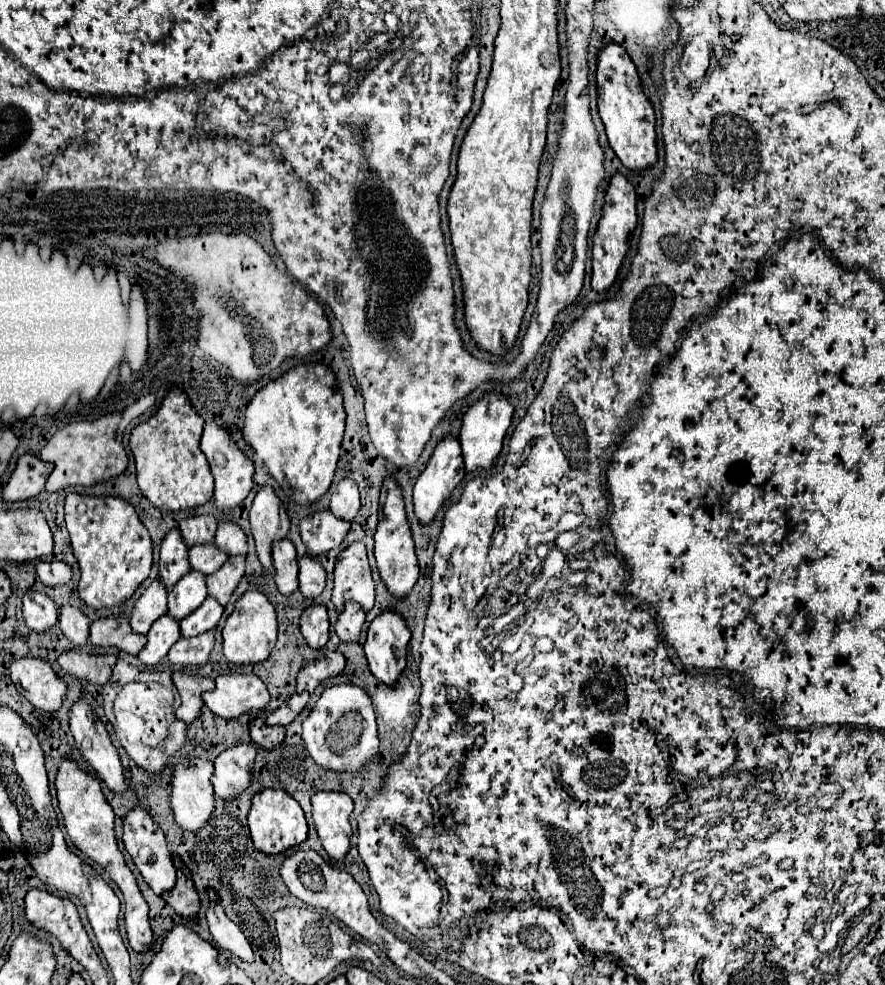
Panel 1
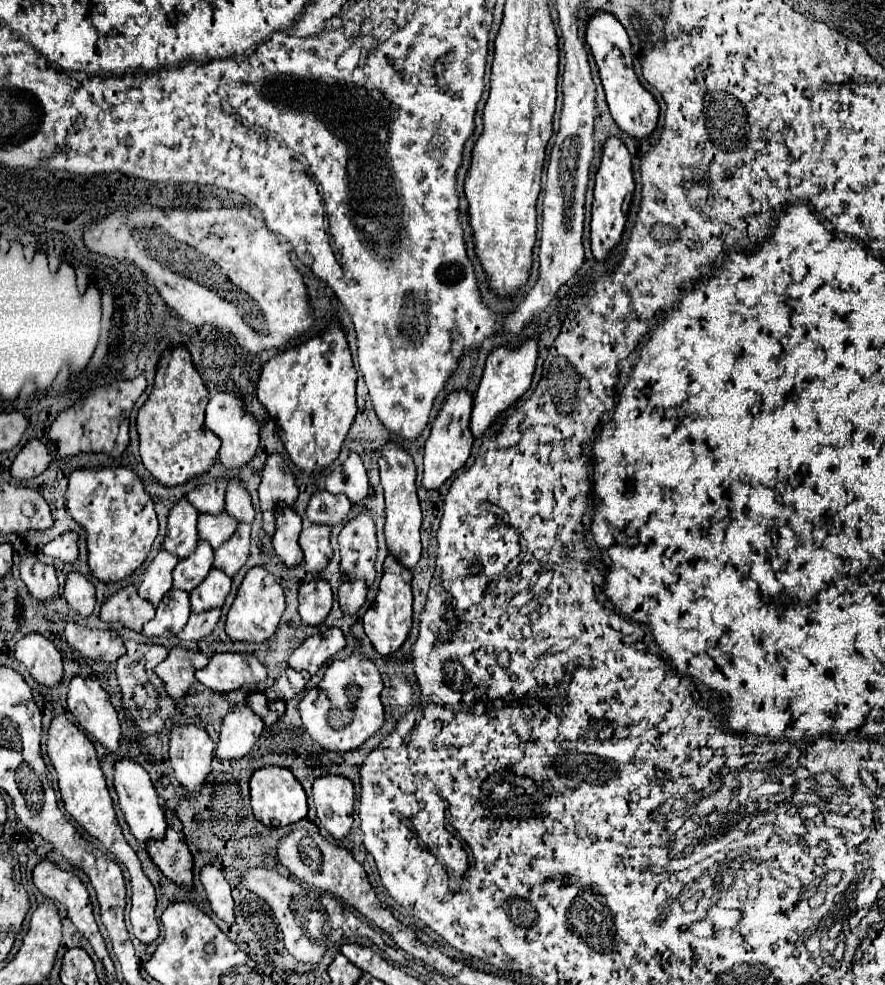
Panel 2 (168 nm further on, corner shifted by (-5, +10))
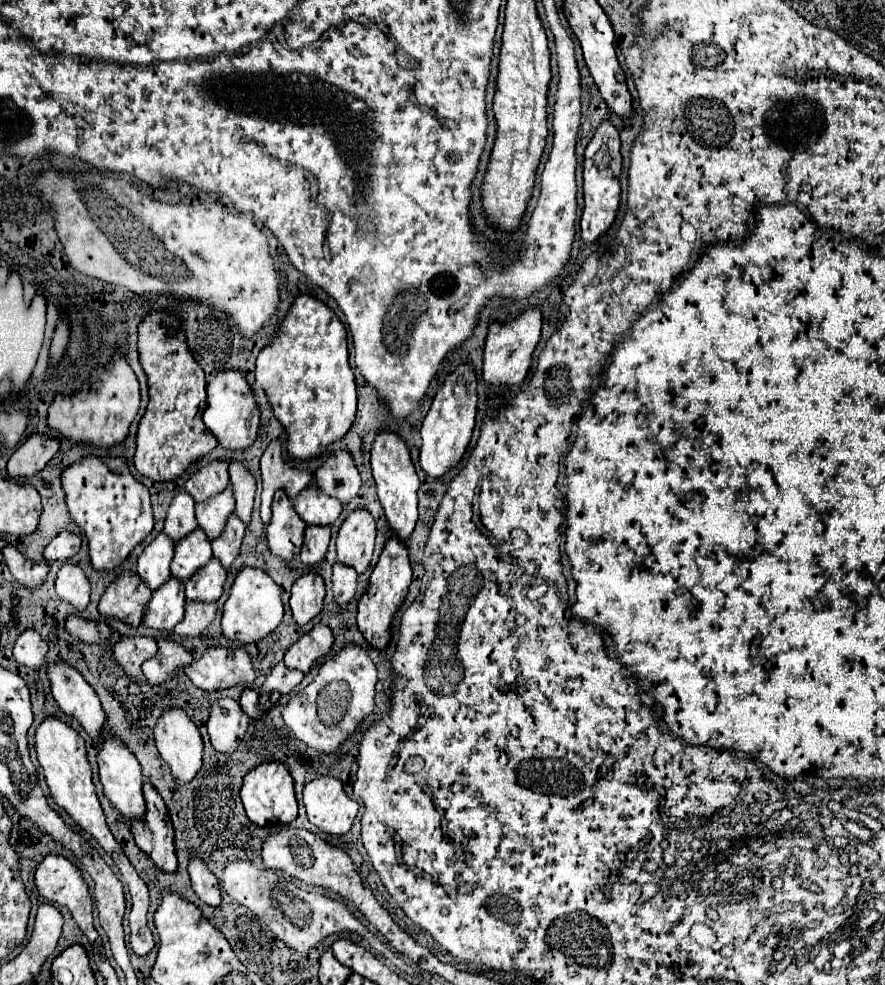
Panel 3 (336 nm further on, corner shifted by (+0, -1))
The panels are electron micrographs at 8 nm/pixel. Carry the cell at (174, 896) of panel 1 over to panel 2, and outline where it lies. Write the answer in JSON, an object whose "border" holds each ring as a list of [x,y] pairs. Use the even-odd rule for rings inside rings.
{"border":[[[165,808],[165,820],[167,830],[161,840],[149,840],[147,852],[153,858],[153,862],[159,866],[159,870],[173,880],[175,884],[187,884],[193,882],[193,856],[185,844],[183,826],[173,810]]]}

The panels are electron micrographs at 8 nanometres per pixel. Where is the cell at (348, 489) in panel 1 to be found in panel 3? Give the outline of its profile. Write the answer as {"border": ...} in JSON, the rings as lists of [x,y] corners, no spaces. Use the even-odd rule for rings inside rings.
{"border":[[[336,451],[318,471],[318,489],[330,497],[336,497],[344,505],[350,503],[360,491],[360,473],[348,451]]]}

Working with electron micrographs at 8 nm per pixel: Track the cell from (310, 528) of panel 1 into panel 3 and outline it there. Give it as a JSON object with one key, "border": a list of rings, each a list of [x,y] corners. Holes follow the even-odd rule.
{"border":[[[316,485],[306,487],[296,499],[296,513],[306,525],[332,525],[342,513],[342,503],[318,491]]]}

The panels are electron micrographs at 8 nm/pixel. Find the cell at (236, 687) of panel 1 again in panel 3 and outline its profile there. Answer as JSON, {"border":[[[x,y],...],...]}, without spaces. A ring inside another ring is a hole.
{"border":[[[210,647],[204,655],[184,669],[188,679],[202,691],[226,691],[238,683],[252,685],[256,675],[244,649]]]}

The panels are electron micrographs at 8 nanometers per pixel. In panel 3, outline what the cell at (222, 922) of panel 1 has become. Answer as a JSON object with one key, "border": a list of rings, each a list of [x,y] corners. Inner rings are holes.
{"border":[[[192,859],[188,865],[188,873],[190,873],[192,889],[200,897],[200,901],[204,901],[210,907],[218,907],[222,903],[222,895],[220,895],[218,881],[208,871],[208,867],[200,859]]]}

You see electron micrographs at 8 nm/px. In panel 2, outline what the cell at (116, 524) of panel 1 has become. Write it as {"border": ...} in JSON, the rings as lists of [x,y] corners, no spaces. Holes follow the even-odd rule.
{"border":[[[125,466],[117,468],[81,468],[71,472],[67,486],[67,508],[71,516],[85,528],[87,532],[87,550],[89,550],[89,568],[95,578],[103,582],[117,582],[131,576],[147,558],[151,544],[157,536],[157,516],[153,508],[153,500],[145,492],[141,478]]]}

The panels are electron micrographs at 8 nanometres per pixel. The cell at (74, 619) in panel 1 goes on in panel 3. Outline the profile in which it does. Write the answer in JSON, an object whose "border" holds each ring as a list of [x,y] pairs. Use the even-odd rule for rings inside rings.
{"border":[[[64,565],[56,577],[56,595],[82,613],[90,601],[90,583],[84,571],[74,565]]]}

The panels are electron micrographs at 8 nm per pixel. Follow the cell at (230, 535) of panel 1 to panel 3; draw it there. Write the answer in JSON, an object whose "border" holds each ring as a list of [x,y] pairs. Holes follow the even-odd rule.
{"border":[[[240,463],[230,465],[230,487],[232,487],[234,499],[236,499],[234,513],[238,515],[238,519],[248,523],[250,515],[252,515],[256,483],[254,483],[252,475],[246,471],[244,465],[240,465]]]}

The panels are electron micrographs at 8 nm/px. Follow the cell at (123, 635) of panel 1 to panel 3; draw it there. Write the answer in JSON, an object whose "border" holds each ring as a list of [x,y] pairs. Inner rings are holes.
{"border":[[[126,571],[112,583],[98,603],[102,619],[114,617],[124,621],[130,627],[138,627],[146,615],[146,607],[152,591],[138,579],[136,573]]]}

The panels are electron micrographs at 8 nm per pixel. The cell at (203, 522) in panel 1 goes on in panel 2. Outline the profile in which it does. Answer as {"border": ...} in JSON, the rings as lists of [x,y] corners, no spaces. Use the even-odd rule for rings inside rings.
{"border":[[[211,480],[209,484],[203,484],[191,490],[187,498],[199,512],[219,514],[225,508],[225,500],[223,500],[225,486],[227,486],[227,480]]]}

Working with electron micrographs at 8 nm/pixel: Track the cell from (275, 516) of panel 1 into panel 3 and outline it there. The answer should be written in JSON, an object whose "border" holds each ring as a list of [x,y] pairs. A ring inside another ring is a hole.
{"border":[[[272,441],[268,449],[264,451],[260,459],[260,471],[262,471],[262,505],[260,505],[260,517],[262,523],[270,523],[270,503],[276,491],[284,491],[290,499],[294,499],[302,489],[308,487],[312,475],[306,471],[292,469],[288,463],[282,459],[280,451],[280,441]]]}

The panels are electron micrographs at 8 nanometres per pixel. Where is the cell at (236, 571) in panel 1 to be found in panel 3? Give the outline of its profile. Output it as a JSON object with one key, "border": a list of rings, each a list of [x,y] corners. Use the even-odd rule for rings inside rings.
{"border":[[[232,513],[228,523],[226,523],[226,529],[222,531],[222,535],[212,541],[214,557],[222,563],[222,567],[230,569],[230,565],[238,557],[240,545],[242,545],[242,537],[244,537],[244,529],[246,529],[246,525]]]}

